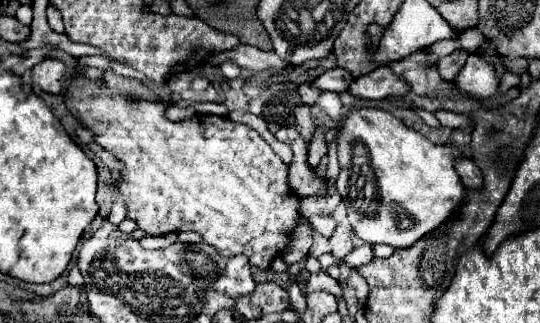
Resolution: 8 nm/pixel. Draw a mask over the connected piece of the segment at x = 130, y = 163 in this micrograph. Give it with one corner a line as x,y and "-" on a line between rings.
79,68
79,74
73,76
71,74
71,84
69,88
65,88
65,96
67,96
67,106
83,120
83,124
93,130
95,134
95,142
101,144
105,150
109,150
111,154
115,154
123,164
125,168
121,170
121,176
123,176
123,182
119,186
123,198
125,198
125,204
127,204
127,218
133,218
141,230
145,230
145,234
149,236
161,236
161,234
169,234
169,232
185,232
185,230
193,230
193,232
199,232
203,236
203,242
211,244
217,248
217,252
221,252
223,256
235,256
235,254
245,254
249,258
249,262
253,266
259,266
261,270
269,268
273,258
287,246
287,232
299,222
299,212
297,212
297,196
291,192
291,188
287,186
287,164
271,150
271,146
253,130
249,128
247,124
239,124
239,122
233,122
229,118
223,118
223,116
213,116
213,114
195,114
193,118
189,120
183,120
183,122
171,122
165,118
165,106
157,104
157,102
145,102
145,100
139,100
139,102
133,102
129,100
127,96
121,96
117,90
111,90
109,86
101,86
89,78
83,76
83,70

